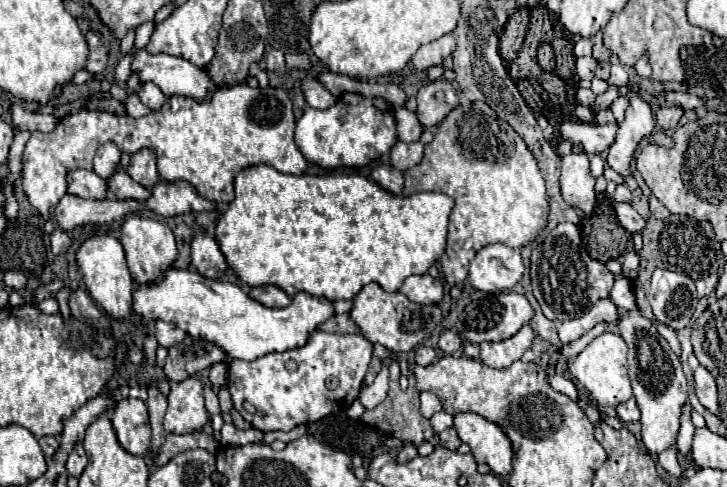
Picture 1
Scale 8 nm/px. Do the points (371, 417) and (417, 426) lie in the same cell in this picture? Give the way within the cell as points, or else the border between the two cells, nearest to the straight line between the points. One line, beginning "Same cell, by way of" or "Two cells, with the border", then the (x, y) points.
Same cell, by way of (395, 418)

